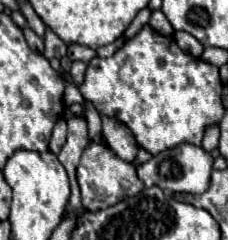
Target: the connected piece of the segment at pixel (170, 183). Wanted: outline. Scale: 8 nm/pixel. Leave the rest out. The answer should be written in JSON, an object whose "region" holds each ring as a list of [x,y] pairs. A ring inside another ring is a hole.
{"region":[[[176,145],[172,149],[166,149],[164,153],[154,155],[148,163],[138,165],[138,177],[144,181],[146,187],[160,187],[172,193],[194,193],[200,195],[210,185],[210,171],[212,171],[212,155],[204,151],[200,145]]]}

